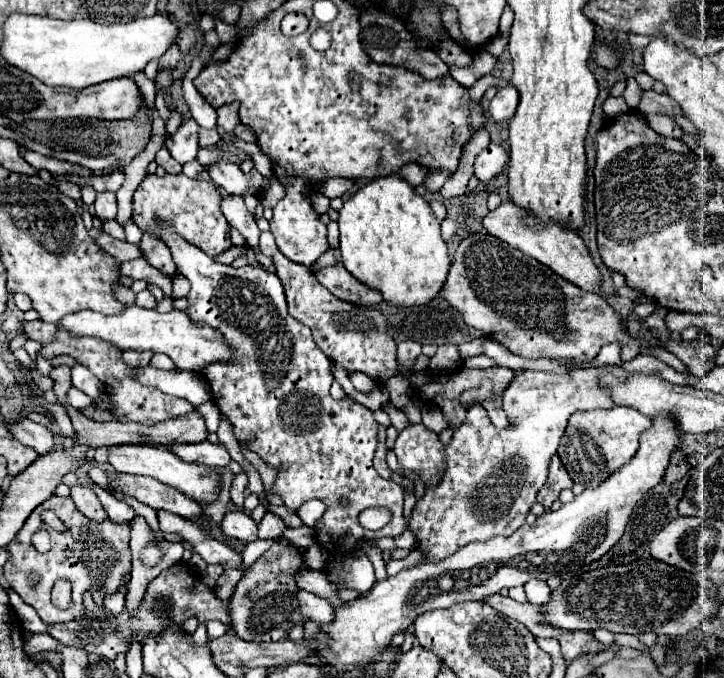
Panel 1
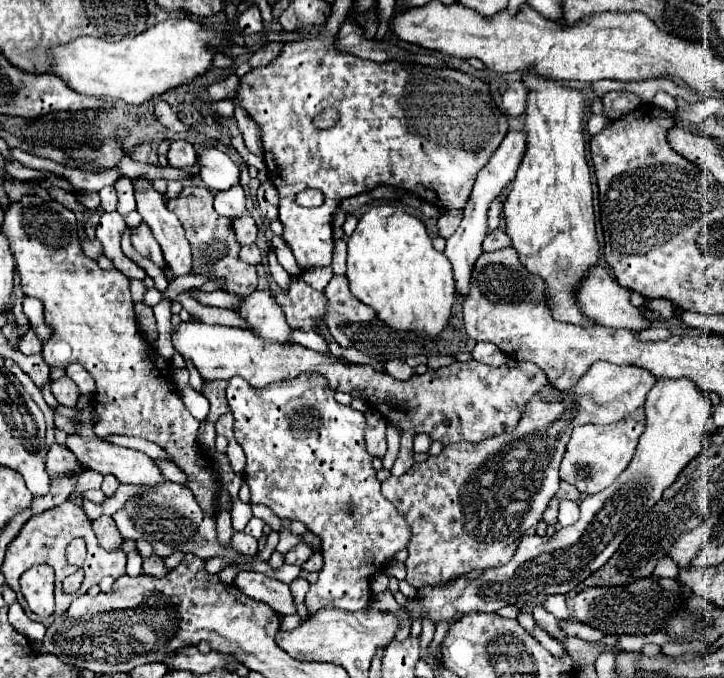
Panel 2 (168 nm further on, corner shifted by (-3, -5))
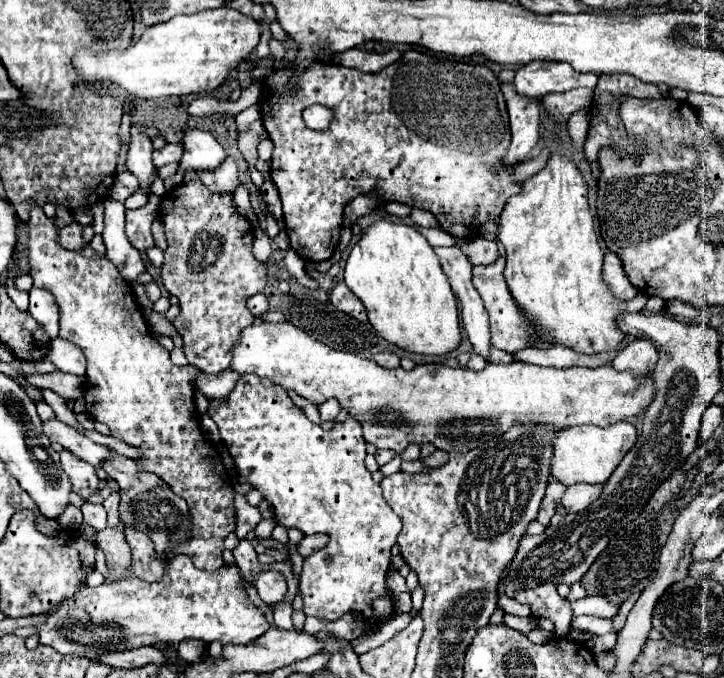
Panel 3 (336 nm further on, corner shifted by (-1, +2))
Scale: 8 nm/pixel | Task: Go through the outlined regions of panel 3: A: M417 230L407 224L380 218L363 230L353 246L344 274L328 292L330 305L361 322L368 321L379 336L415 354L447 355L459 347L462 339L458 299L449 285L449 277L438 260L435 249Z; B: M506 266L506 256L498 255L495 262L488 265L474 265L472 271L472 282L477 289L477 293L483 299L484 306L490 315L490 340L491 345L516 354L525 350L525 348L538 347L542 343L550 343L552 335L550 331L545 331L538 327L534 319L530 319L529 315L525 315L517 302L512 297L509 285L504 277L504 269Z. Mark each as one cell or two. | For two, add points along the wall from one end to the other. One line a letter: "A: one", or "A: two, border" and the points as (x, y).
A: two, border (341, 277), (346, 287), (364, 306), (368, 320)
B: one

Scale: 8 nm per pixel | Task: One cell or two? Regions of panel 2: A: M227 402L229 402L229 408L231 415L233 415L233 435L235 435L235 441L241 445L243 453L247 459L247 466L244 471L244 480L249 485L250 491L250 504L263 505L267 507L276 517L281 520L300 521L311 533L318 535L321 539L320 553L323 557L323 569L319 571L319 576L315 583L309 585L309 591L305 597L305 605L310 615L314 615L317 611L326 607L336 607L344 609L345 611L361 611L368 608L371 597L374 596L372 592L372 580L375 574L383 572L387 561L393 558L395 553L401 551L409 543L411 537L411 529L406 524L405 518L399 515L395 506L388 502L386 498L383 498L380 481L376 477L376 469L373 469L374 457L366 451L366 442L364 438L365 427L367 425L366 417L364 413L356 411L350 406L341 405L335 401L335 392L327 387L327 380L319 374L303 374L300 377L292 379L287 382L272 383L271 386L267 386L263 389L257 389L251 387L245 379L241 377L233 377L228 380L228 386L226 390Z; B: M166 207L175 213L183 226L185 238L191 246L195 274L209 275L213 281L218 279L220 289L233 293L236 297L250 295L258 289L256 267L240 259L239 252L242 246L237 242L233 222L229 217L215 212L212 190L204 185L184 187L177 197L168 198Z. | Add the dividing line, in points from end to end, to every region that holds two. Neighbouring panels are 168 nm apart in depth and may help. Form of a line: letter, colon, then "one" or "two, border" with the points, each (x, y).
A: one
B: one

